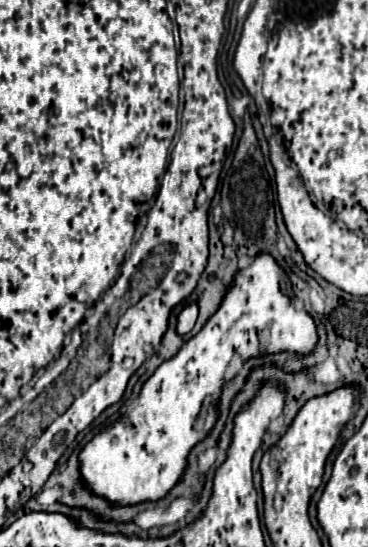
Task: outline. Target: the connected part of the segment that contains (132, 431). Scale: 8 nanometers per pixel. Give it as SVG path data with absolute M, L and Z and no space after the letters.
M270 254L256 256L248 270L234 276L220 308L204 328L142 384L138 406L128 414L128 422L118 420L104 436L92 438L80 450L78 472L82 484L110 506L134 506L166 498L184 478L192 448L210 436L220 418L218 402L226 382L224 374L234 354L240 352L244 362L252 356L276 352L308 356L316 344L316 322L304 308L294 304L288 276Z

